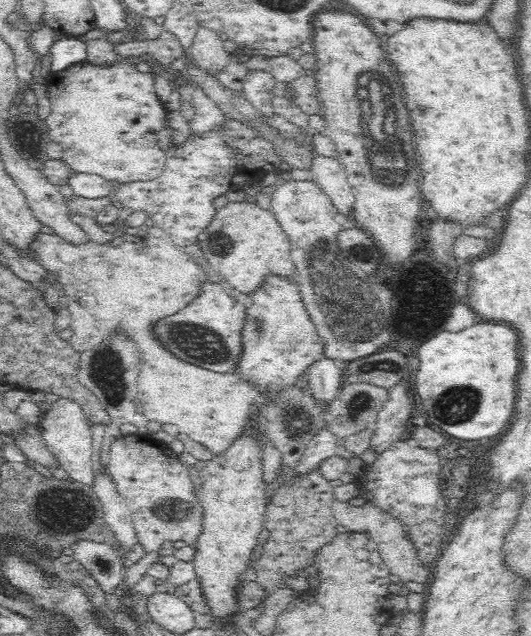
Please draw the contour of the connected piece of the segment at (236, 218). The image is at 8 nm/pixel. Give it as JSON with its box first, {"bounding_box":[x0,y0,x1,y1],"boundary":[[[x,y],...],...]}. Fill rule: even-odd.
{"bounding_box":[197,199,294,295],"boundary":[[[254,199],[243,203],[228,203],[219,209],[212,217],[211,225],[197,237],[197,245],[200,247],[198,260],[203,266],[215,269],[223,277],[223,281],[233,285],[233,288],[241,293],[250,295],[252,292],[256,292],[263,286],[269,275],[289,278],[293,273],[294,263],[290,258],[288,237],[272,213],[266,207],[256,203]]]}

